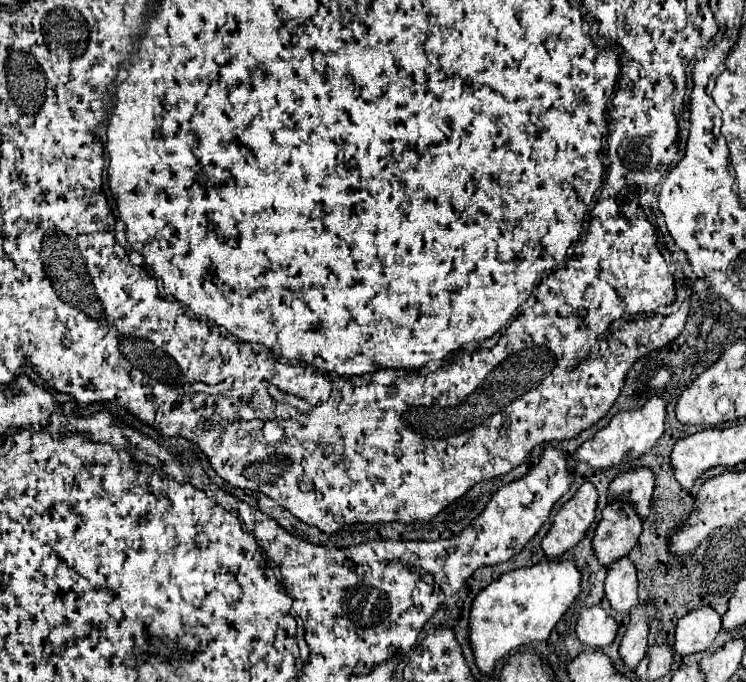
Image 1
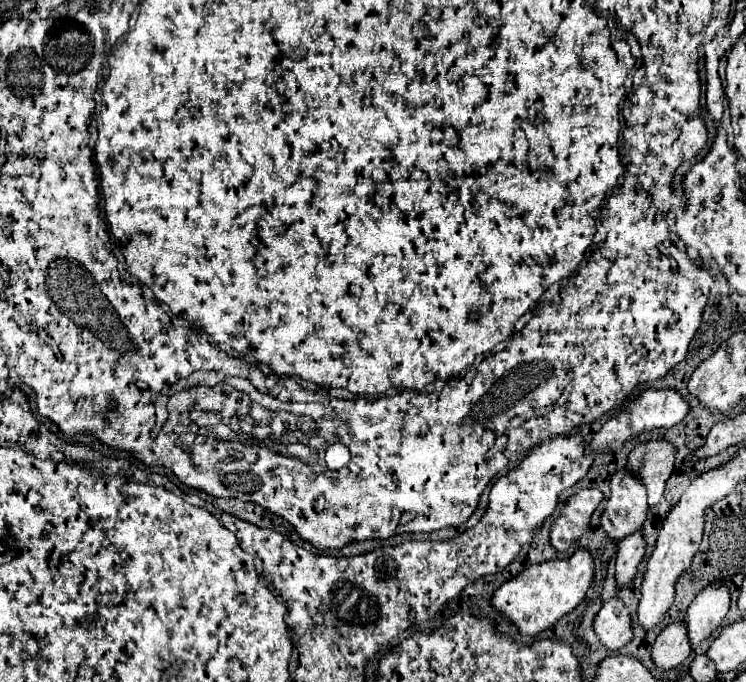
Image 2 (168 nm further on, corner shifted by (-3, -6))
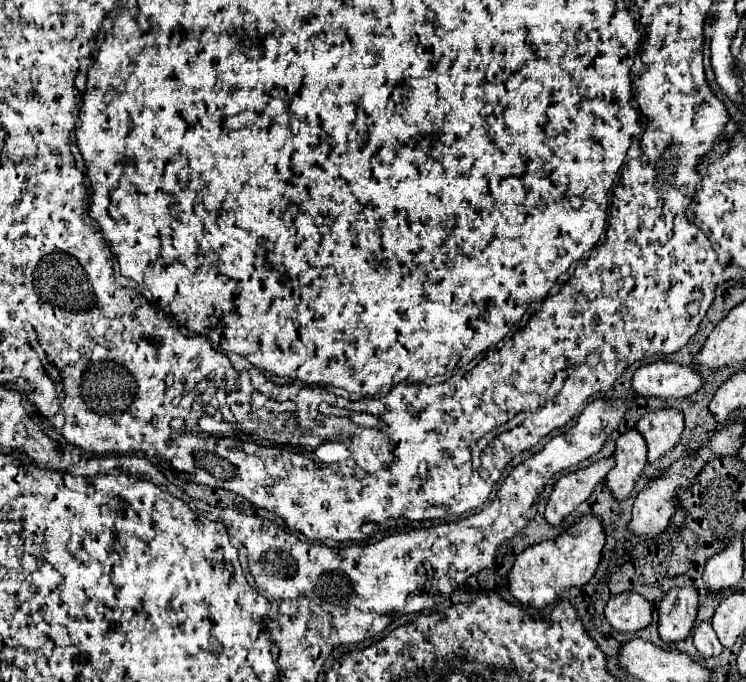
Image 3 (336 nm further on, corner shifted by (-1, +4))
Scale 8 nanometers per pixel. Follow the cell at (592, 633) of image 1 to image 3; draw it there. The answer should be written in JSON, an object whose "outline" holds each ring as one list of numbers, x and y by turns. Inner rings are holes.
{"outline":[[621,592,605,604,605,618,617,632,637,632,651,622,651,604,637,592]]}

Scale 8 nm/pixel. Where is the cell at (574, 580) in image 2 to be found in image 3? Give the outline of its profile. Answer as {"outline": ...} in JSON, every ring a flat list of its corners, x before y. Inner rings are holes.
{"outline":[[585,516,576,524,563,532,555,540,545,540,535,546,525,548,513,568,507,574,507,588,515,600,519,600,525,606,531,606,535,610,543,610,545,606,557,602,565,590,581,588,587,584,601,560,601,550,605,544,605,534,601,520,595,516]]}

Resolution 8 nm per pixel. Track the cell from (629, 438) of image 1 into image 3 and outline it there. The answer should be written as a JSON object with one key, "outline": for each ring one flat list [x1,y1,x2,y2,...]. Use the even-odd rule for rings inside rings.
{"outline":[[653,362,633,374,633,390,641,398,689,398,701,388,701,376,691,366]]}

